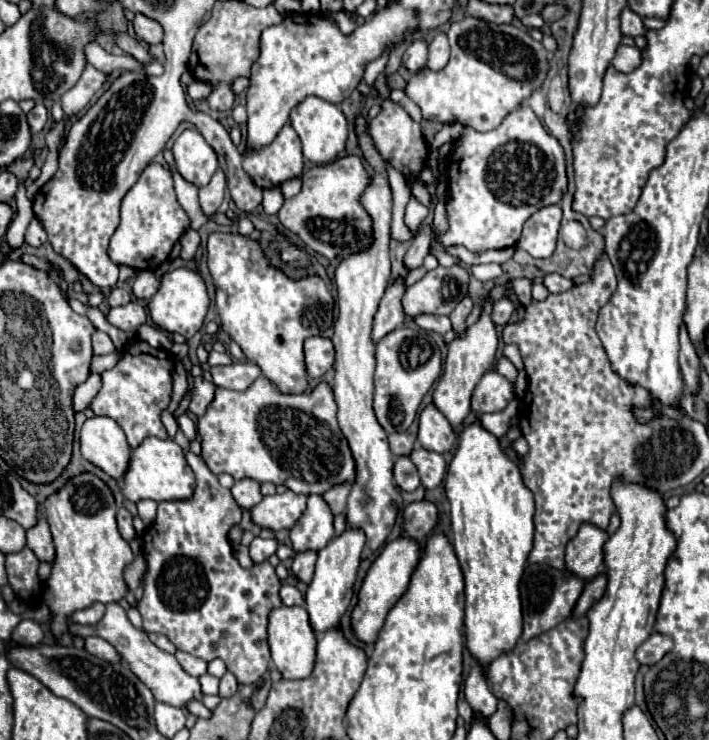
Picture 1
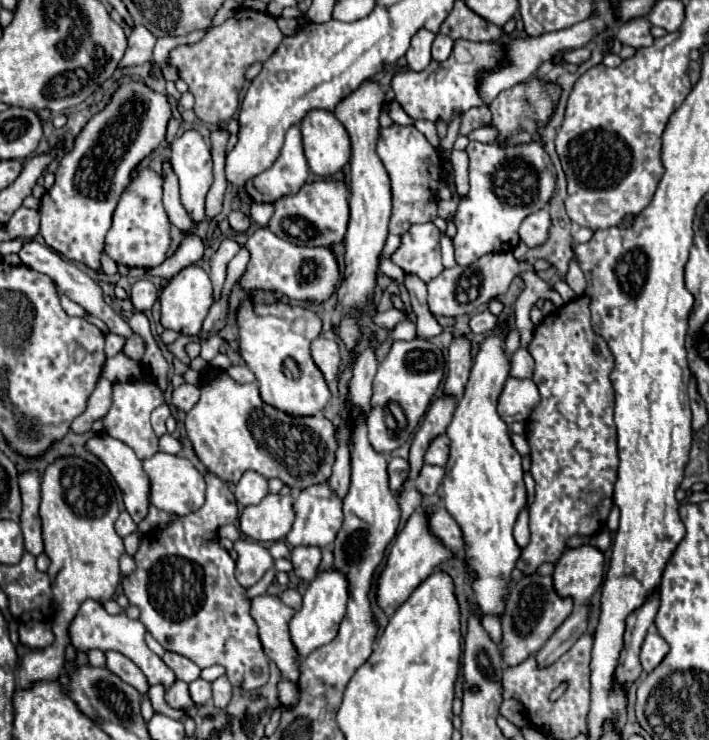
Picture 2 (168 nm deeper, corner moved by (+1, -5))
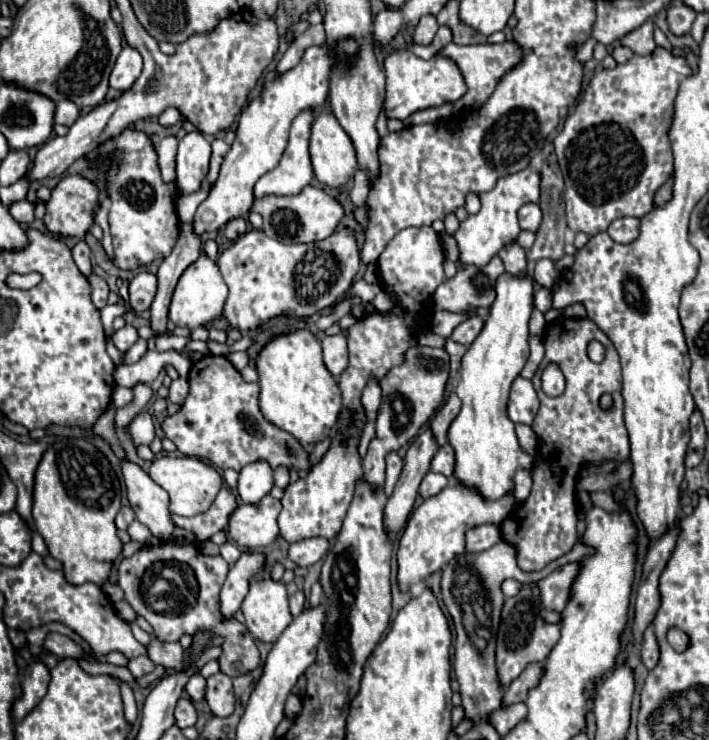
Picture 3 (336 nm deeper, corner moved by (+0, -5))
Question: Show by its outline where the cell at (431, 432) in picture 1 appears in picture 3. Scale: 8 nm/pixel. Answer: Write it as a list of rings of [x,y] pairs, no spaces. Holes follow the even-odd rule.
[[[445,443],[443,447],[439,447],[439,451],[435,453],[433,461],[431,461],[431,471],[443,473],[447,477],[453,475],[455,469],[455,455],[453,455],[453,447],[449,443]]]

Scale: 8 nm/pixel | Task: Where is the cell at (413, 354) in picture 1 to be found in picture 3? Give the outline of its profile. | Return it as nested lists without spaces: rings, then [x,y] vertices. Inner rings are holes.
[[[409,347],[403,353],[403,363],[389,369],[389,373],[379,381],[383,391],[383,401],[377,415],[375,437],[369,443],[367,455],[363,457],[363,475],[371,485],[383,485],[385,481],[385,457],[391,451],[407,445],[417,431],[435,415],[437,407],[445,395],[445,383],[449,379],[449,355],[445,349],[435,347]]]

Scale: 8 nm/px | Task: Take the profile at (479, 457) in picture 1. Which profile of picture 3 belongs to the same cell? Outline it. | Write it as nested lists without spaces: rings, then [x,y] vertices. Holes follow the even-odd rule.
[[[503,273],[501,279],[497,279],[495,291],[497,291],[497,299],[491,305],[485,327],[481,329],[479,337],[469,345],[467,353],[461,359],[461,377],[459,377],[459,385],[455,389],[461,399],[461,411],[455,417],[455,421],[451,423],[449,437],[447,437],[451,447],[455,449],[455,471],[453,471],[455,479],[465,487],[475,489],[487,501],[497,501],[497,499],[513,493],[515,471],[523,469],[523,465],[533,465],[533,457],[529,453],[525,453],[517,441],[515,423],[507,417],[509,387],[511,387],[513,379],[521,373],[521,369],[529,357],[527,321],[529,321],[531,309],[533,309],[533,283],[525,275],[511,277],[509,273]]]

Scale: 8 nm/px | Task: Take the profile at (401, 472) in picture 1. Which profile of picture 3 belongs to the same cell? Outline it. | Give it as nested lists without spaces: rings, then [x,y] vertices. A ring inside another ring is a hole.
[[[389,453],[387,455],[387,475],[385,475],[385,493],[387,497],[393,493],[393,487],[401,475],[401,469],[403,469],[403,461],[397,453]]]

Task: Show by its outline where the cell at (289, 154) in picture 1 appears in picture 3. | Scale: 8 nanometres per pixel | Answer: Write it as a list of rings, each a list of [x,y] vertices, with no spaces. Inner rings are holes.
[[[301,111],[295,117],[289,131],[289,145],[279,161],[279,165],[265,173],[255,185],[255,197],[265,195],[297,195],[313,179],[313,167],[309,161],[309,129],[313,121],[313,111]]]

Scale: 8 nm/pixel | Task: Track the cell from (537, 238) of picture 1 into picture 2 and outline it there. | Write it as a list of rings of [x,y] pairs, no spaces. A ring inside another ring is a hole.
[[[546,209],[534,211],[528,215],[522,225],[520,225],[520,239],[528,247],[538,247],[548,239],[548,229],[550,229],[550,215]]]

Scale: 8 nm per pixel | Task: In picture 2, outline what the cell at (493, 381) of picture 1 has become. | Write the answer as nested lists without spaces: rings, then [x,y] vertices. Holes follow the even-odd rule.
[[[510,377],[498,399],[498,415],[508,425],[512,425],[514,421],[524,423],[536,409],[536,403],[540,403],[540,393],[536,383],[532,379]]]

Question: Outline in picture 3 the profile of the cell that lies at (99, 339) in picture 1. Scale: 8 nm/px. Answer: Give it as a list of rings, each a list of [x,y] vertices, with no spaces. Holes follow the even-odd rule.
[[[125,325],[123,329],[115,331],[115,335],[113,335],[111,339],[113,339],[113,343],[115,343],[115,347],[117,347],[119,351],[127,351],[127,349],[139,339],[139,335],[137,335],[137,329],[135,329],[135,327]]]

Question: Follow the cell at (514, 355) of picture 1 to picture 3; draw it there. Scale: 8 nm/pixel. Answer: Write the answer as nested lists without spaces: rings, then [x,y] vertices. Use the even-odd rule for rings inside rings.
[[[511,243],[509,247],[503,247],[499,253],[497,253],[505,265],[505,271],[513,277],[519,277],[523,275],[525,267],[527,267],[527,261],[525,261],[525,251],[517,245],[517,243]]]

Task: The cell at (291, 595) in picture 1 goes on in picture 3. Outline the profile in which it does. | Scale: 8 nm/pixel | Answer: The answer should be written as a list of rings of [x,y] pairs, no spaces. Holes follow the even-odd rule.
[[[297,591],[295,595],[289,597],[289,607],[291,607],[293,617],[297,617],[305,609],[305,595],[303,595],[303,591]]]

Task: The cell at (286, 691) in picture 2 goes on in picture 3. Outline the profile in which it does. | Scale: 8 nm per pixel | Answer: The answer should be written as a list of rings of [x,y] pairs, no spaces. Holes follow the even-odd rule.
[[[289,695],[285,701],[285,715],[289,719],[295,719],[299,715],[299,711],[301,711],[301,699],[297,695]]]

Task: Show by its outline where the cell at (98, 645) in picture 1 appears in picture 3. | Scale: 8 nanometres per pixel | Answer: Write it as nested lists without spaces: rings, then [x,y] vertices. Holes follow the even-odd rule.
[[[135,657],[135,659],[129,659],[127,663],[127,669],[133,673],[133,677],[143,677],[147,673],[153,671],[153,663],[149,657]]]

